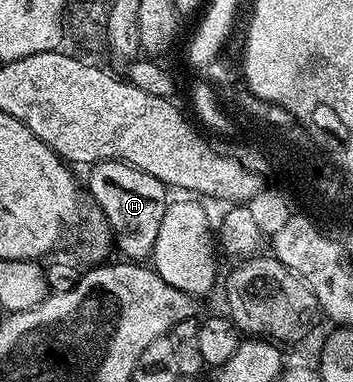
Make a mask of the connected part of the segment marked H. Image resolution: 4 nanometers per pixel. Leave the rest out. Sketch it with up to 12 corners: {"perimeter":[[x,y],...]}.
{"perimeter":[[121,160],[87,186],[128,261],[146,261],[166,185]]}

